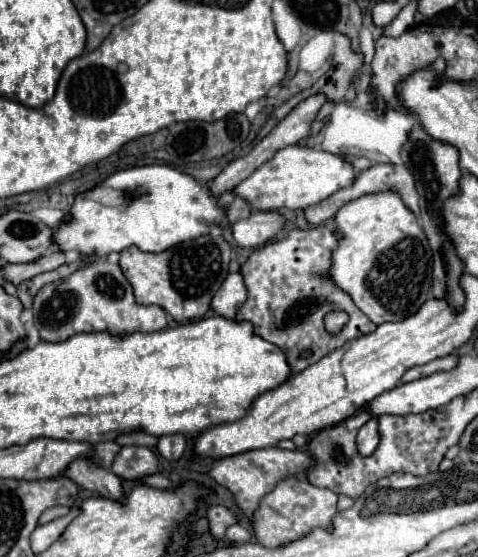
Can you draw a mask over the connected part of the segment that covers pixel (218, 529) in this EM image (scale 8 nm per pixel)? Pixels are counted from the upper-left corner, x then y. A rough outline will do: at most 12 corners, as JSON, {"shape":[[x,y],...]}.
{"shape":[[211,506],[209,528],[219,540],[225,540],[227,526],[235,516],[225,506]]}

